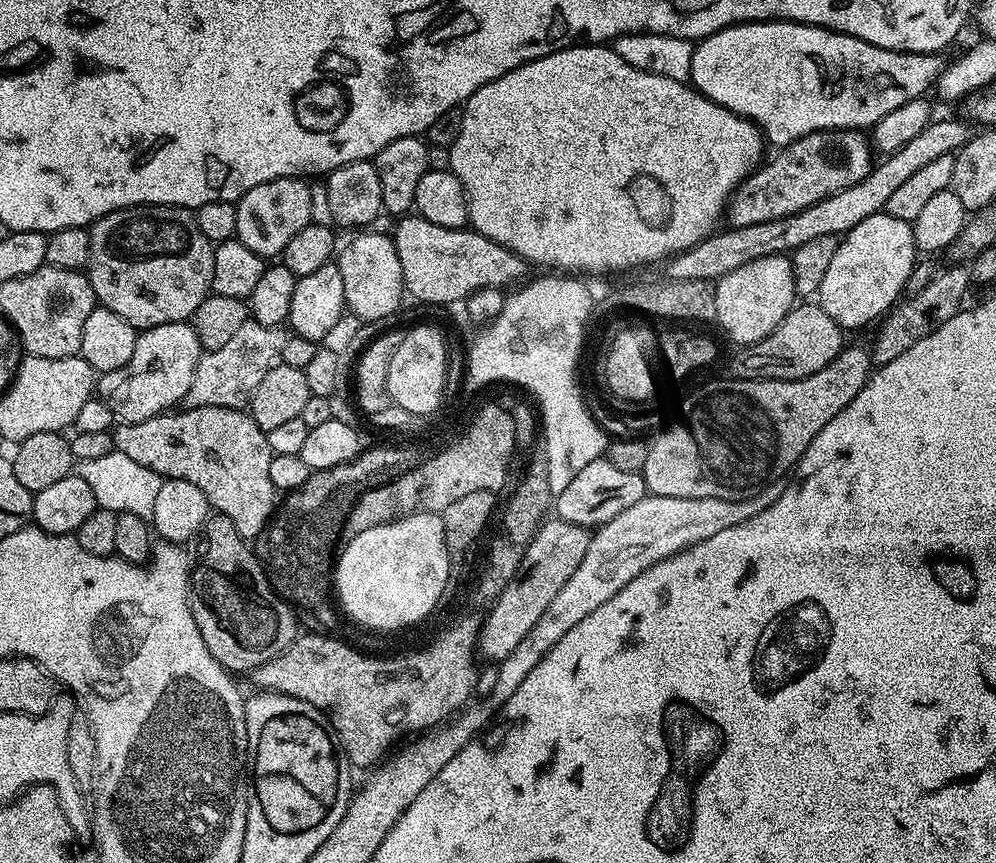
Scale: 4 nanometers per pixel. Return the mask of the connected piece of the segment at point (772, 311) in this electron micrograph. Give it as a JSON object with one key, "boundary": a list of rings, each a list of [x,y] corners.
{"boundary":[[[787,255],[767,256],[766,258],[754,258],[754,262],[746,262],[746,266],[738,266],[738,270],[730,270],[721,280],[715,281],[717,294],[717,316],[715,323],[736,343],[736,346],[753,344],[766,334],[770,334],[786,318],[786,314],[797,303],[796,297],[796,272]]]}

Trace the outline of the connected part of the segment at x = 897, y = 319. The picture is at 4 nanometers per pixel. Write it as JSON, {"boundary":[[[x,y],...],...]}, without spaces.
{"boundary":[[[941,267],[937,271],[936,277],[930,282],[930,286],[911,293],[907,297],[909,300],[901,299],[879,321],[880,329],[876,332],[876,341],[870,344],[873,365],[879,366],[886,362],[894,362],[894,358],[898,358],[898,354],[906,354],[906,350],[910,350],[910,346],[914,346],[914,342],[922,342],[922,338],[926,338],[926,334],[934,334],[934,330],[938,330],[938,326],[950,322],[950,318],[954,318],[965,307],[964,295],[967,294],[968,288],[970,289],[967,267],[948,267],[952,268]]]}

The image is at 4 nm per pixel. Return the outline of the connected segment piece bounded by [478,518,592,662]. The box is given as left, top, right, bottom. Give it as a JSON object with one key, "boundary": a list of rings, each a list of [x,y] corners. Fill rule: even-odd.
{"boundary":[[[559,518],[545,519],[540,525],[534,538],[524,551],[520,568],[516,572],[516,579],[510,581],[506,590],[491,605],[488,617],[483,617],[478,637],[478,652],[485,656],[488,662],[499,662],[507,658],[510,650],[534,630],[538,618],[546,614],[546,606],[554,602],[558,590],[570,582],[570,574],[578,570],[582,557],[590,547],[592,532],[587,527],[576,525]]]}

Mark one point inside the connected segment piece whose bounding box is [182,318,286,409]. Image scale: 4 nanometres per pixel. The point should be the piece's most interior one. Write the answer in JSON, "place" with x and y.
{"place":[226,376]}

